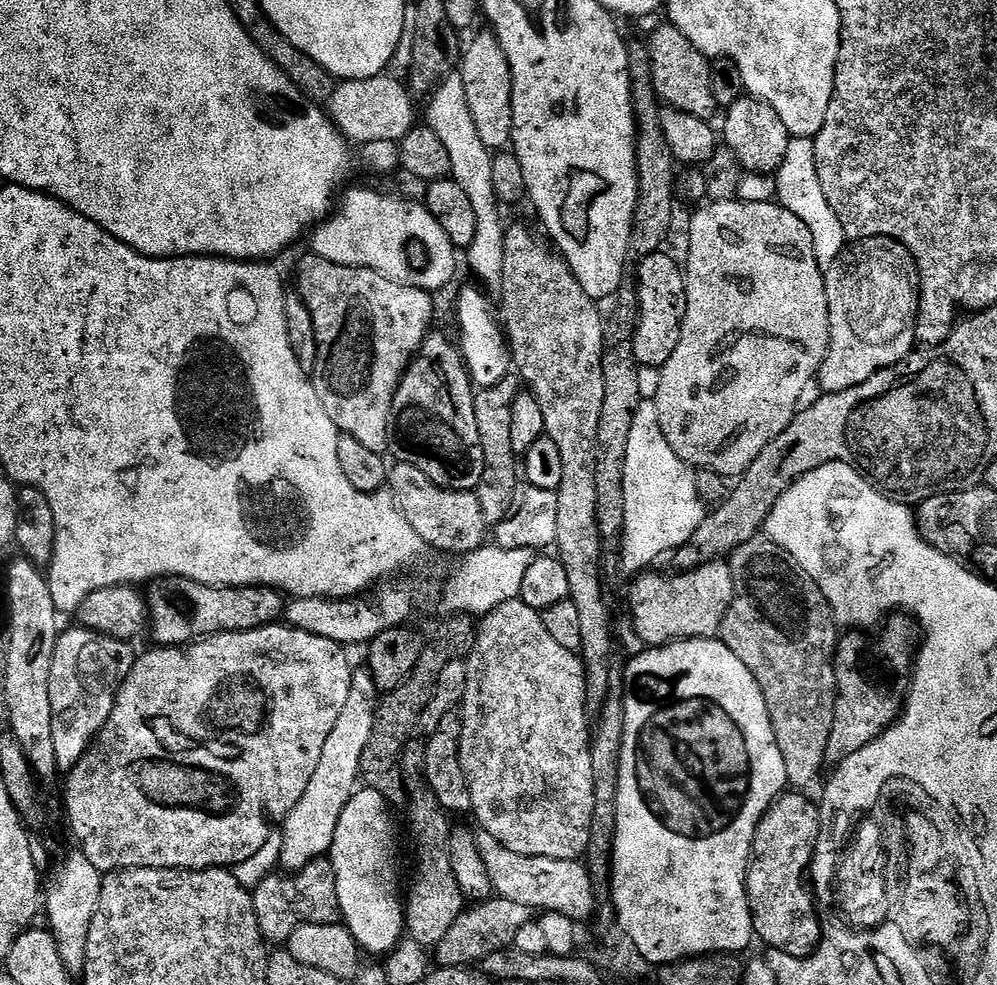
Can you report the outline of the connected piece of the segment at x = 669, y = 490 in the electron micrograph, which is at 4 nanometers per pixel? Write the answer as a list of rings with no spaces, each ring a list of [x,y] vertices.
[[[641,367],[638,374],[638,394],[640,395],[640,409],[636,411],[634,426],[630,426],[630,446],[626,446],[626,470],[624,471],[624,493],[626,494],[626,514],[624,515],[624,542],[618,557],[619,563],[624,563],[624,568],[631,574],[640,574],[651,569],[652,564],[659,556],[667,557],[686,542],[690,542],[690,534],[702,526],[706,515],[706,505],[700,497],[696,485],[696,472],[685,460],[678,458],[666,442],[662,434],[662,426],[658,422],[658,410],[655,401],[658,394],[660,369]]]

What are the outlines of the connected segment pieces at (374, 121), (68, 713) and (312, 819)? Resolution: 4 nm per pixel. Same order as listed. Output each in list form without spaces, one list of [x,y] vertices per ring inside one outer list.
[[[388,74],[337,83],[332,89],[332,97],[328,100],[326,111],[332,123],[336,125],[336,129],[353,145],[399,142],[418,124],[416,108],[412,105],[413,97],[401,81],[400,84],[396,80],[391,80]]]
[[[75,626],[61,631],[58,642],[54,646],[54,662],[50,662],[50,710],[54,726],[54,758],[57,769],[61,773],[71,772],[73,766],[81,760],[96,735],[104,729],[104,724],[114,710],[114,702],[124,680],[136,664],[137,653],[132,652],[133,645],[126,640],[115,640],[103,636],[101,632],[92,632],[83,626]]]
[[[357,667],[352,674],[350,694],[342,706],[342,715],[338,717],[330,738],[326,738],[318,770],[314,770],[314,778],[310,778],[306,794],[302,794],[298,806],[290,810],[282,825],[282,835],[279,837],[282,842],[280,864],[288,867],[289,873],[298,873],[310,862],[331,853],[334,830],[338,830],[338,818],[342,818],[346,802],[350,802],[353,792],[357,791],[356,779],[361,779],[362,776],[362,750],[366,750],[366,742],[370,742],[370,734],[374,734],[377,703],[378,693],[372,675],[367,667]]]

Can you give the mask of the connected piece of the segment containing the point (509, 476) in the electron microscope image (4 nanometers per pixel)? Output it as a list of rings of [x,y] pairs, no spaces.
[[[509,374],[498,386],[482,388],[476,392],[474,418],[478,418],[478,438],[484,455],[482,482],[475,490],[478,506],[482,506],[485,525],[495,526],[508,519],[518,500],[518,457],[510,442],[510,426],[514,422],[514,398],[522,391],[522,384],[515,375]]]

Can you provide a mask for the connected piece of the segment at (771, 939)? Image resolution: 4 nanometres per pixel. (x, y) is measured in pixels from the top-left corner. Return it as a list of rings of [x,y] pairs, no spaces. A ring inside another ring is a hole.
[[[796,790],[781,795],[771,804],[756,828],[752,843],[753,857],[748,866],[748,905],[752,911],[752,931],[759,943],[761,940],[769,944],[776,954],[784,958],[804,960],[814,955],[820,946],[822,929],[818,904],[806,879],[812,867],[812,855],[816,853],[819,833],[819,807]]]

